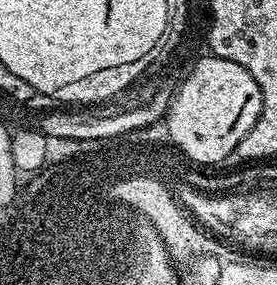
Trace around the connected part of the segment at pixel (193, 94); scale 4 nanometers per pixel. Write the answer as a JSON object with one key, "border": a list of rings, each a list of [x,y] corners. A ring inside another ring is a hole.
{"border":[[[204,54],[204,62],[198,64],[180,92],[180,104],[176,104],[168,123],[172,125],[174,138],[188,150],[190,156],[222,164],[229,154],[237,151],[240,140],[248,136],[261,111],[260,84],[252,80],[252,75],[245,68],[240,68],[240,64],[232,64],[232,60]]]}

